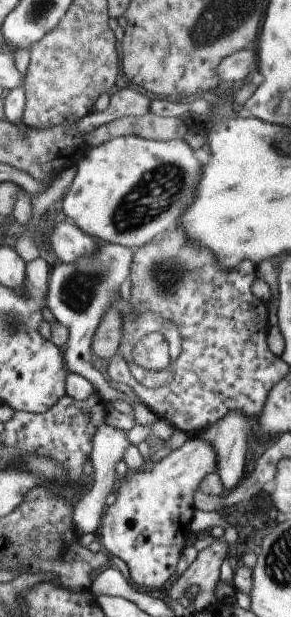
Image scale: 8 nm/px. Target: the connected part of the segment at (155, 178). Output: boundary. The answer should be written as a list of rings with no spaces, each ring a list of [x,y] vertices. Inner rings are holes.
[[[120,135],[98,146],[87,148],[76,163],[77,170],[59,199],[57,208],[62,210],[67,220],[75,224],[89,237],[99,242],[119,244],[123,247],[141,247],[155,235],[164,233],[175,226],[177,215],[185,209],[191,199],[193,187],[197,185],[200,161],[182,139],[157,141],[137,137],[137,135]]]

